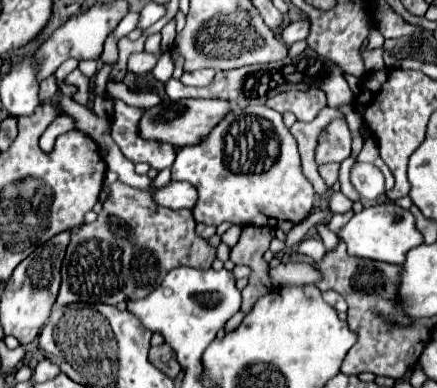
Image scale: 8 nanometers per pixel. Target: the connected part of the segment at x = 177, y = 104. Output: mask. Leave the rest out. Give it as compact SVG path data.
M164 99L160 105L150 107L142 121L140 121L140 133L146 139L166 141L174 147L186 147L186 145L198 145L202 143L210 131L230 113L230 103L224 99L182 99L182 101L170 101Z

